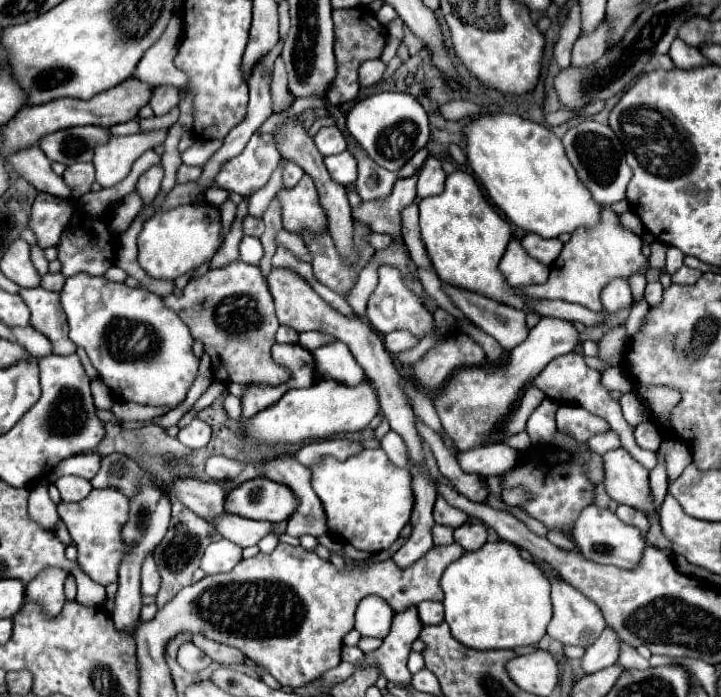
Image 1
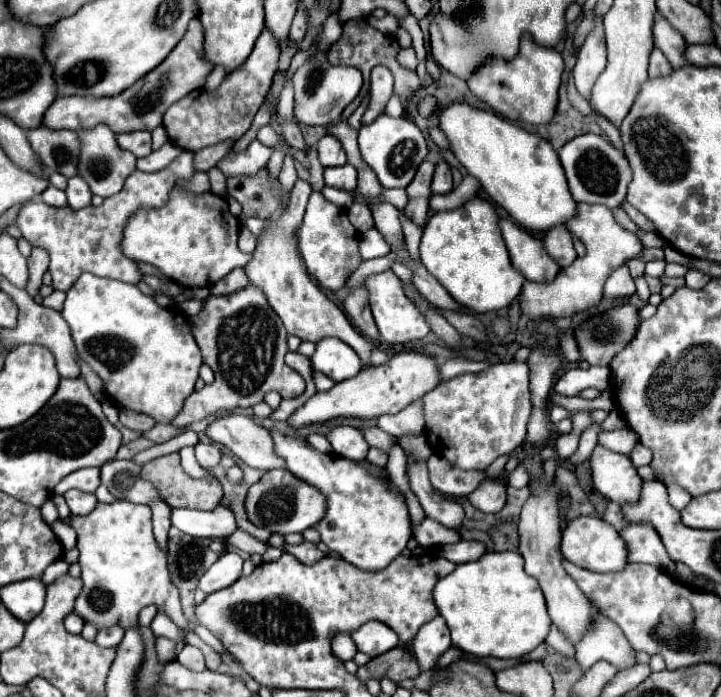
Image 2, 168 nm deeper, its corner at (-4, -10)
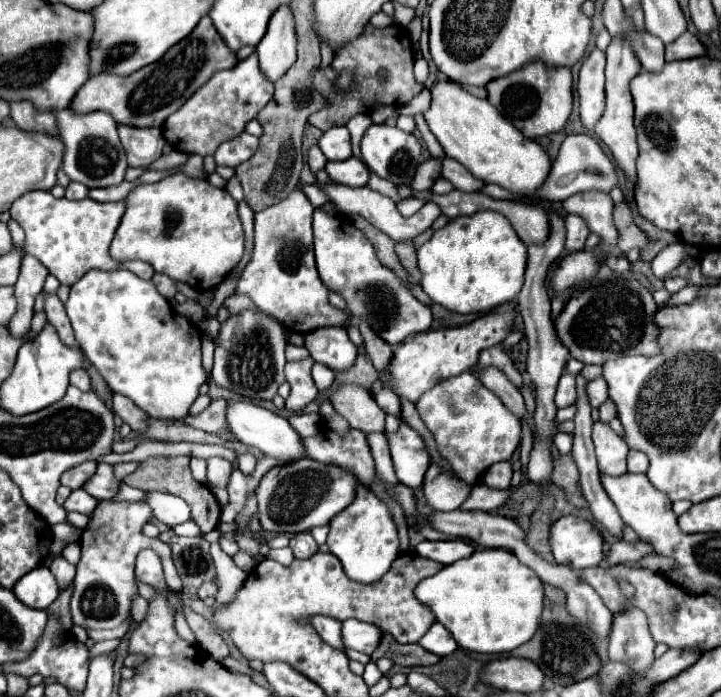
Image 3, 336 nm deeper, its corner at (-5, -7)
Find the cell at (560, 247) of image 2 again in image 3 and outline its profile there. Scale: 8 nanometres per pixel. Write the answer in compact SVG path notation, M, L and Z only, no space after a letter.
M577 215L565 217L565 251L569 251L569 253L581 251L587 235L589 235L589 231L587 231L587 225L583 223L583 219L579 219Z

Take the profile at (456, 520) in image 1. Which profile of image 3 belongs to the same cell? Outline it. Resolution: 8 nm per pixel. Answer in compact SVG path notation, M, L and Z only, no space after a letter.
M401 423L399 431L387 435L387 439L397 479L411 489L423 487L425 473L431 465L431 455L427 453L423 437L407 423Z

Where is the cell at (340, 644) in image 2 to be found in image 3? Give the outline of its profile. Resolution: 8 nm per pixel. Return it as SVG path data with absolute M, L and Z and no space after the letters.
M317 615L317 617L311 619L311 623L313 623L315 631L321 635L321 639L323 639L325 643L329 643L331 647L335 647L335 649L339 649L339 651L345 649L343 637L341 637L341 621L331 619L331 617L321 617L321 615Z

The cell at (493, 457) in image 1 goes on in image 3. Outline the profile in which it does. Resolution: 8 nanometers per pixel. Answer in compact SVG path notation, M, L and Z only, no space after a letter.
M431 463L429 471L425 473L423 491L429 505L433 505L437 511L459 509L461 503L469 497L471 489L473 487L469 483L457 475L449 475L449 471L439 463Z

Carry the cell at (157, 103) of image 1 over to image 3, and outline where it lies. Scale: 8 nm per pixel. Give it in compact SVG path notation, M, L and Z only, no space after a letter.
M251 53L245 61L239 61L233 69L215 73L203 87L199 87L187 103L167 117L163 133L167 143L181 153L197 153L201 157L213 155L215 149L229 139L235 139L245 131L245 125L269 103L273 95L273 83L259 69L259 59Z

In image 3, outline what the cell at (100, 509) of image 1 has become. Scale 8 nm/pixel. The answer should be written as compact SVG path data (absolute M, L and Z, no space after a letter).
M99 501L89 515L89 525L81 535L81 561L77 563L77 577L73 581L71 615L73 623L87 629L95 641L123 637L131 627L131 605L139 595L135 579L135 559L139 551L151 549L161 557L163 573L169 589L181 591L181 579L171 561L171 547L159 537L151 539L143 533L143 525L153 519L153 511L147 503L129 501Z

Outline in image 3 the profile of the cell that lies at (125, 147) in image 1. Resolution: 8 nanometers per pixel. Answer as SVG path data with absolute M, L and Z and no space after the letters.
M69 107L63 111L57 111L57 123L59 133L65 143L65 155L63 155L63 171L71 181L79 181L93 187L111 187L119 185L125 179L127 169L127 157L123 151L123 145L117 137L117 123L107 115L105 111L93 111L87 115L75 115Z

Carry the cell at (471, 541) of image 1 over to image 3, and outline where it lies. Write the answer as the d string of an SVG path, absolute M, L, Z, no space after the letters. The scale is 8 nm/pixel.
M449 539L449 541L421 541L415 547L417 555L423 555L427 559L439 561L443 565L451 565L459 559L465 559L473 553L473 545L463 539Z

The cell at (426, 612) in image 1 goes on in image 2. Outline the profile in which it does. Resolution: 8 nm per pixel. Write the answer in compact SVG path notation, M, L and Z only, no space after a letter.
M436 616L434 620L426 622L416 638L412 640L412 650L416 654L416 660L420 662L422 672L432 670L436 666L436 660L452 646L448 626L442 616Z

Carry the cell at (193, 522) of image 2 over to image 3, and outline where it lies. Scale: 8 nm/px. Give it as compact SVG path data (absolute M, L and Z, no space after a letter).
M151 491L151 493L147 493L145 503L153 509L155 519L159 519L161 523L165 523L169 527L175 527L175 525L181 525L185 521L191 521L189 505L181 497L175 497L171 493Z

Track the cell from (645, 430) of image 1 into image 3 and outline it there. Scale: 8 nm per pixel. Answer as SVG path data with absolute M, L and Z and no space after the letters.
M631 449L627 455L627 471L629 473L647 473L649 469L649 459L645 453Z

